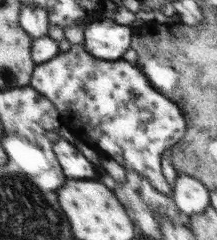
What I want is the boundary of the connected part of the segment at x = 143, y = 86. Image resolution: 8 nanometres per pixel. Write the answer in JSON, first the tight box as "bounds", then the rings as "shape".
{"bounds":[29,44,187,196],"shape":[[[75,44],[67,51],[59,52],[53,59],[35,65],[29,86],[55,104],[63,126],[73,131],[83,129],[85,125],[85,133],[89,133],[87,143],[91,143],[91,147],[123,166],[125,172],[140,174],[158,193],[172,196],[172,188],[162,173],[161,155],[184,137],[187,122],[180,106],[159,93],[138,66],[123,58],[117,61],[97,59],[85,51],[85,45]]]}

